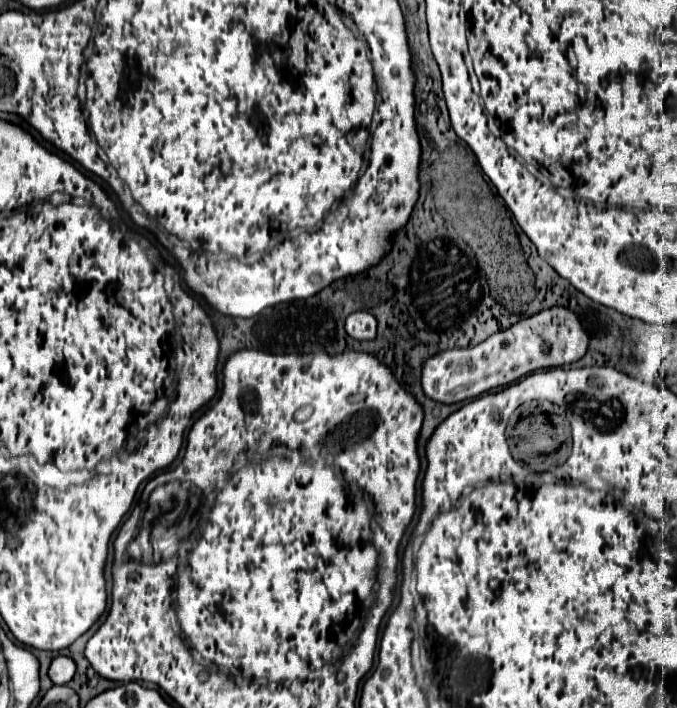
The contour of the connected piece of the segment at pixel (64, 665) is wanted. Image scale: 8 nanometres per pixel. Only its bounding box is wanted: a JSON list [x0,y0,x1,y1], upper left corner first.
[49,657,75,685]

